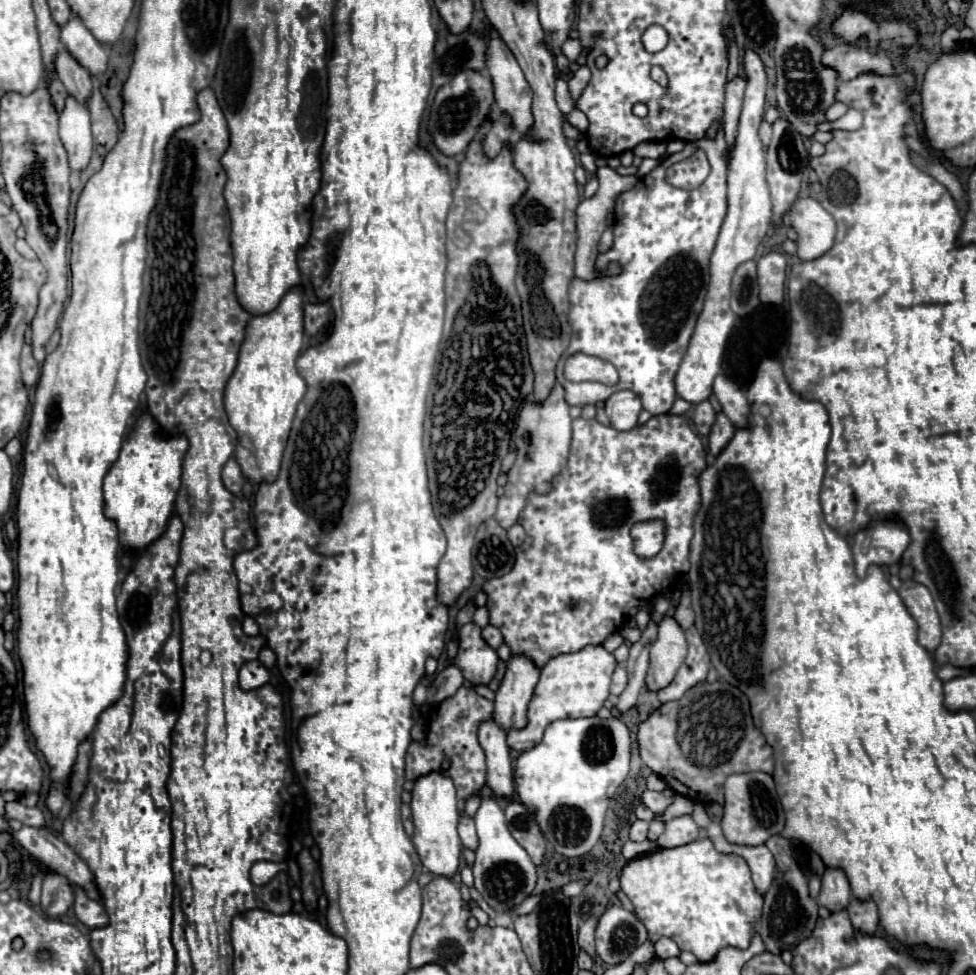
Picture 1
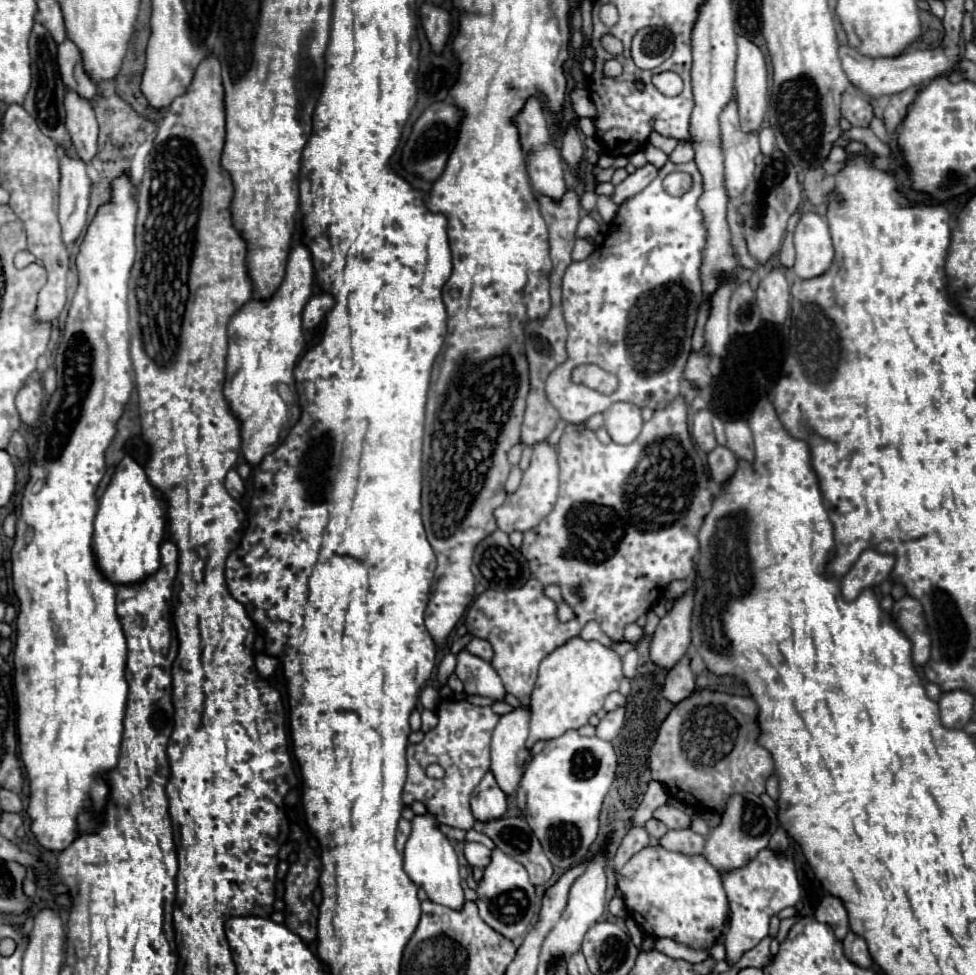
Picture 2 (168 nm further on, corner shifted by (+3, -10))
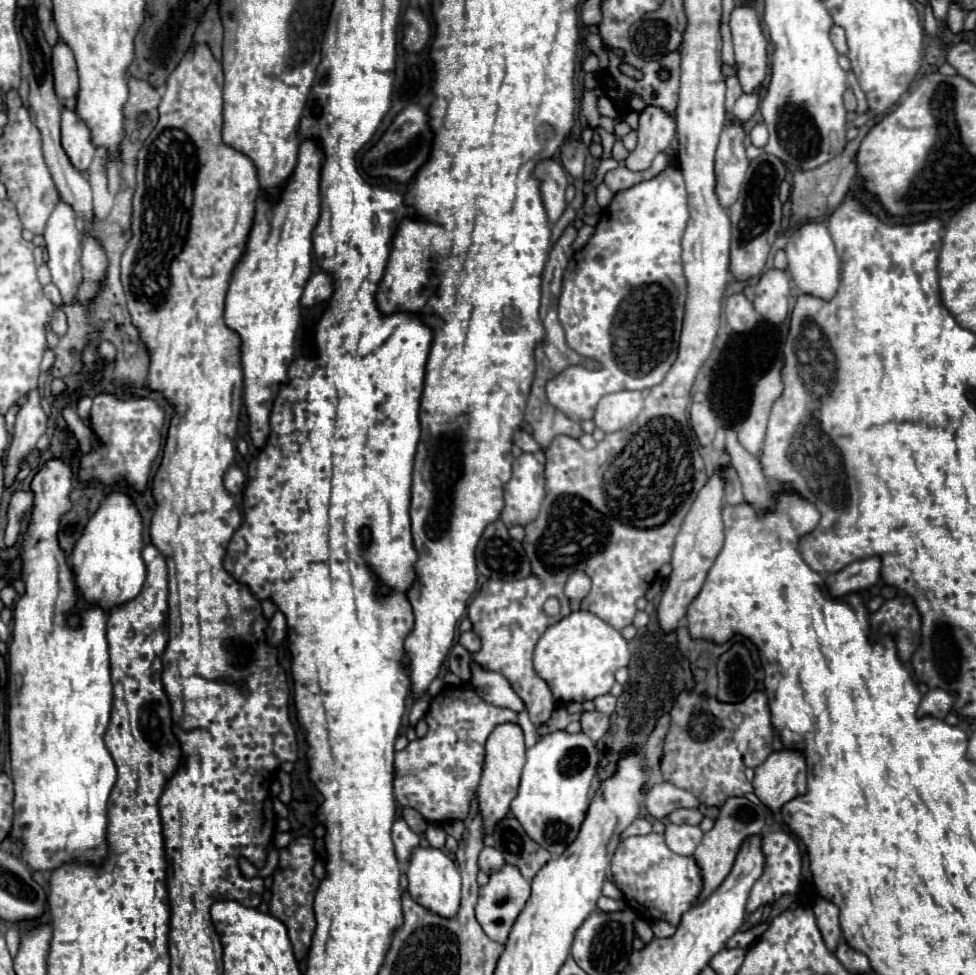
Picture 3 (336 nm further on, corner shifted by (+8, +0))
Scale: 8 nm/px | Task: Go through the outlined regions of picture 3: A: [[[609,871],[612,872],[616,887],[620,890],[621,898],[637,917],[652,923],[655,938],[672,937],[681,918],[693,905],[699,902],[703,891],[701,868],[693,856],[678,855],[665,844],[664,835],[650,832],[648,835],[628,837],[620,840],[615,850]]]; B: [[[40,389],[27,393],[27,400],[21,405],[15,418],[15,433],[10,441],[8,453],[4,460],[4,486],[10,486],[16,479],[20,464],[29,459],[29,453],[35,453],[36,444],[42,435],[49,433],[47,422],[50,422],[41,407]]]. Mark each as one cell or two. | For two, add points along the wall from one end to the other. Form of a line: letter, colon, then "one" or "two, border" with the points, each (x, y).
A: two, border (651, 922), (656, 919), (666, 920), (675, 928)
B: one

